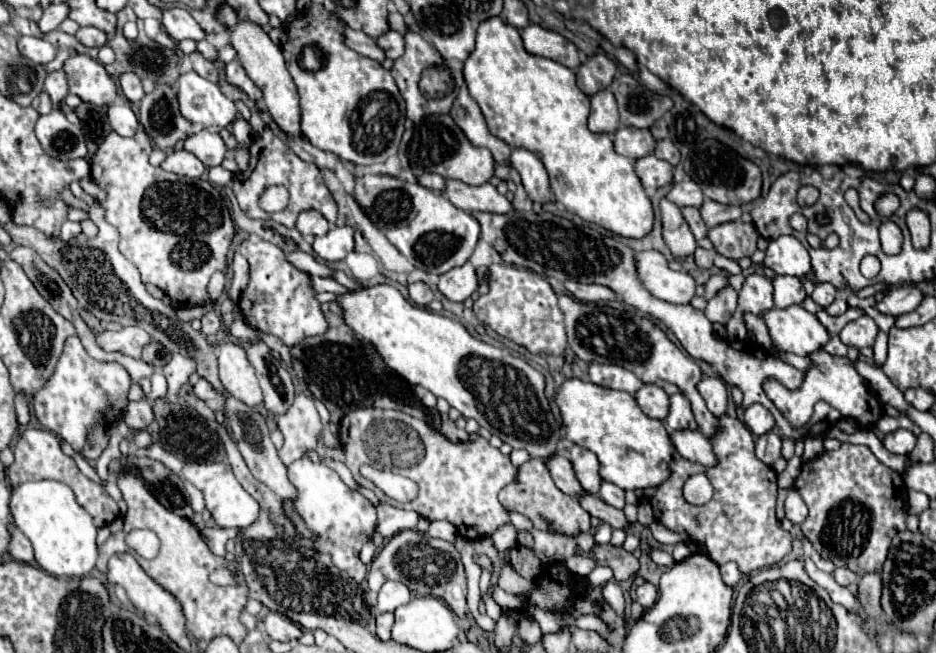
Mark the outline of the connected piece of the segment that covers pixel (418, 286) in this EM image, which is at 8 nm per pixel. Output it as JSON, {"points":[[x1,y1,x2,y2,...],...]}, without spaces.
{"points":[[414,282,414,284,410,284,410,286,408,286,408,292,410,292,410,298,412,298,418,306,428,306,430,300,434,298,430,286,424,284,424,282]]}

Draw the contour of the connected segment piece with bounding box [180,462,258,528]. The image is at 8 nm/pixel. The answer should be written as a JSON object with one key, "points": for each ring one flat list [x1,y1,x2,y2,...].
{"points":[[188,462,184,464,180,476,184,480,188,480,190,484,194,484,206,500,206,508,210,510,214,522,220,528,246,528,250,526,256,516,258,516,258,502,242,488,242,484,236,480,236,476,232,474,230,466,224,462]]}

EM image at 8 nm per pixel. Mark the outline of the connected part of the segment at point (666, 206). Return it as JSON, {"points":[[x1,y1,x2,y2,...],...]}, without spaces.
{"points":[[662,198,660,212,662,212,662,238,668,244,670,252,676,258,686,258,686,256,694,254,698,244,684,220,680,208,674,202]]}

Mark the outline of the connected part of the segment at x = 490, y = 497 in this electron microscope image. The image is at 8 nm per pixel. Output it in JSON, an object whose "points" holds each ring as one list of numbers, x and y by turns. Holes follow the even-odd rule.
{"points":[[358,408,348,412,340,422,340,440,346,452,346,466,354,480,374,490,380,500,402,510,414,510,426,520,452,522,462,538,478,540,492,536,504,524,510,524,510,512,498,502,498,492,514,482,518,468,498,448,492,448,482,436,468,442,450,442,424,420,408,416,400,410],[368,464,378,470,392,470,418,484,418,496,412,502,394,502,368,478,360,474,360,466]]}

